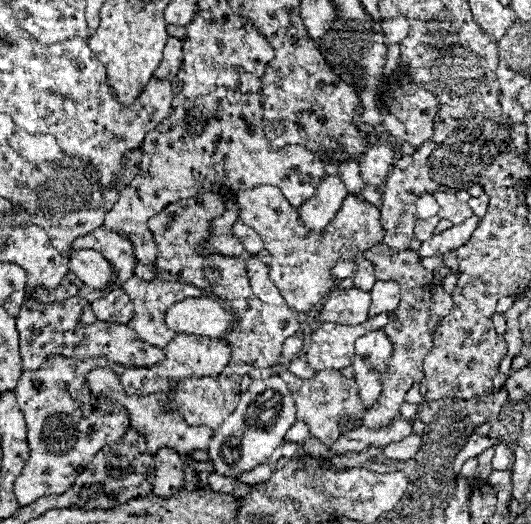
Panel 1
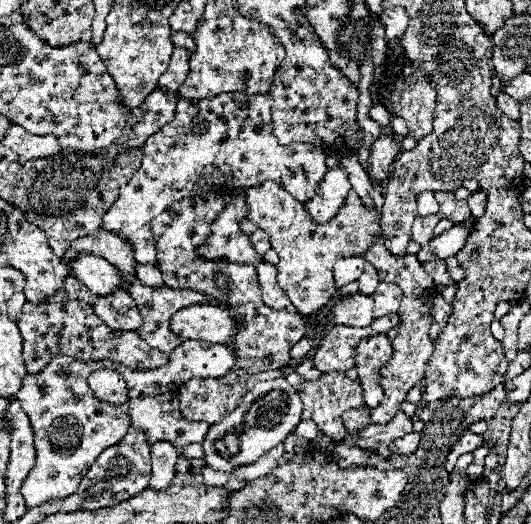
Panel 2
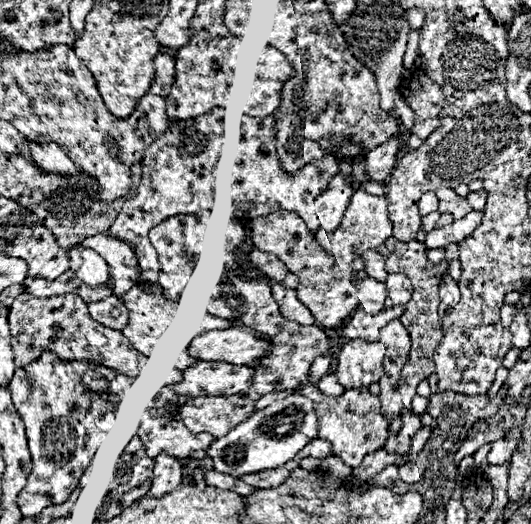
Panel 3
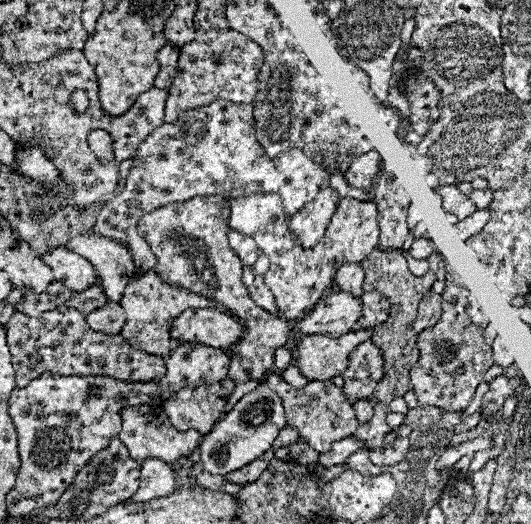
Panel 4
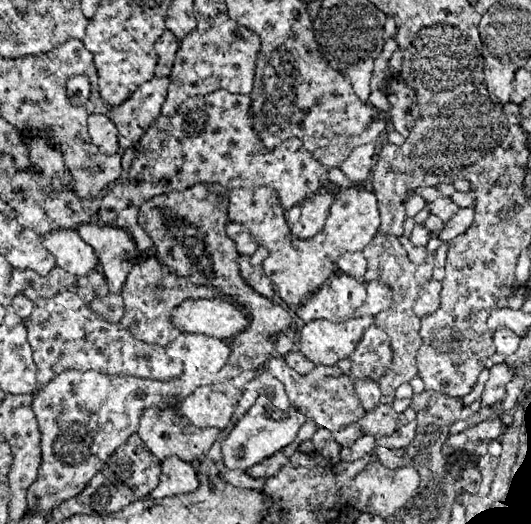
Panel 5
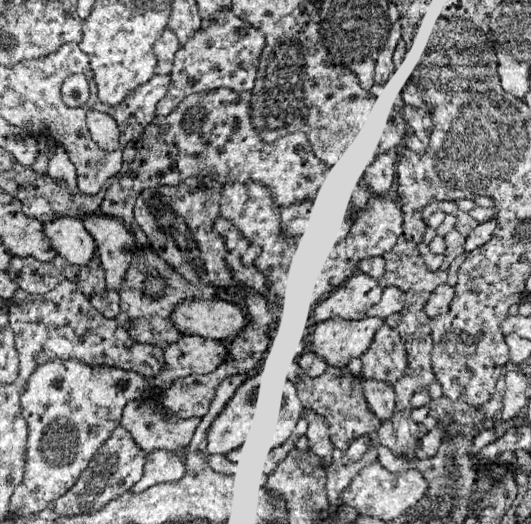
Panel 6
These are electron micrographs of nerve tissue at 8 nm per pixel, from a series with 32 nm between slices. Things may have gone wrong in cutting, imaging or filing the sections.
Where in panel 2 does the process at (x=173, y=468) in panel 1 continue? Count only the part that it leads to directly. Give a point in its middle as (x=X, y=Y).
(x=164, y=455)

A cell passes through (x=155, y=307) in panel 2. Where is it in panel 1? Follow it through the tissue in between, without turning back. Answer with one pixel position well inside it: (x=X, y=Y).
(x=152, y=300)

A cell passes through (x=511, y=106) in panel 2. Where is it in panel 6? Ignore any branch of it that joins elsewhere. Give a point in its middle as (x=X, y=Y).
(x=521, y=25)

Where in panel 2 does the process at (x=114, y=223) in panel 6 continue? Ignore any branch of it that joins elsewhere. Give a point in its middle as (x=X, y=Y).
(x=105, y=244)

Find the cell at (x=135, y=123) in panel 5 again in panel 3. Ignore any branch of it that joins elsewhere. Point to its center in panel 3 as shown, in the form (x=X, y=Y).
(x=35, y=97)

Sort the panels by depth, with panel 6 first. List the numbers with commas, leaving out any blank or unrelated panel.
6, 5, 4, 3, 1, 2

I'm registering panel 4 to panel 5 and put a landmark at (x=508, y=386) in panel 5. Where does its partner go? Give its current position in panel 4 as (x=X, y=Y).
(x=506, y=398)

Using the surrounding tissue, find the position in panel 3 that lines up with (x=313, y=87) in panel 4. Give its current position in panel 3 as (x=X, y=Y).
(x=337, y=73)

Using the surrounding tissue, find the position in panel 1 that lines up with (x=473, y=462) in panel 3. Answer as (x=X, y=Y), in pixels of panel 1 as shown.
(x=475, y=466)

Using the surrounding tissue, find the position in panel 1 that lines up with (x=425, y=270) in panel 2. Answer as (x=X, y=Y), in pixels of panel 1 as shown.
(x=425, y=267)

